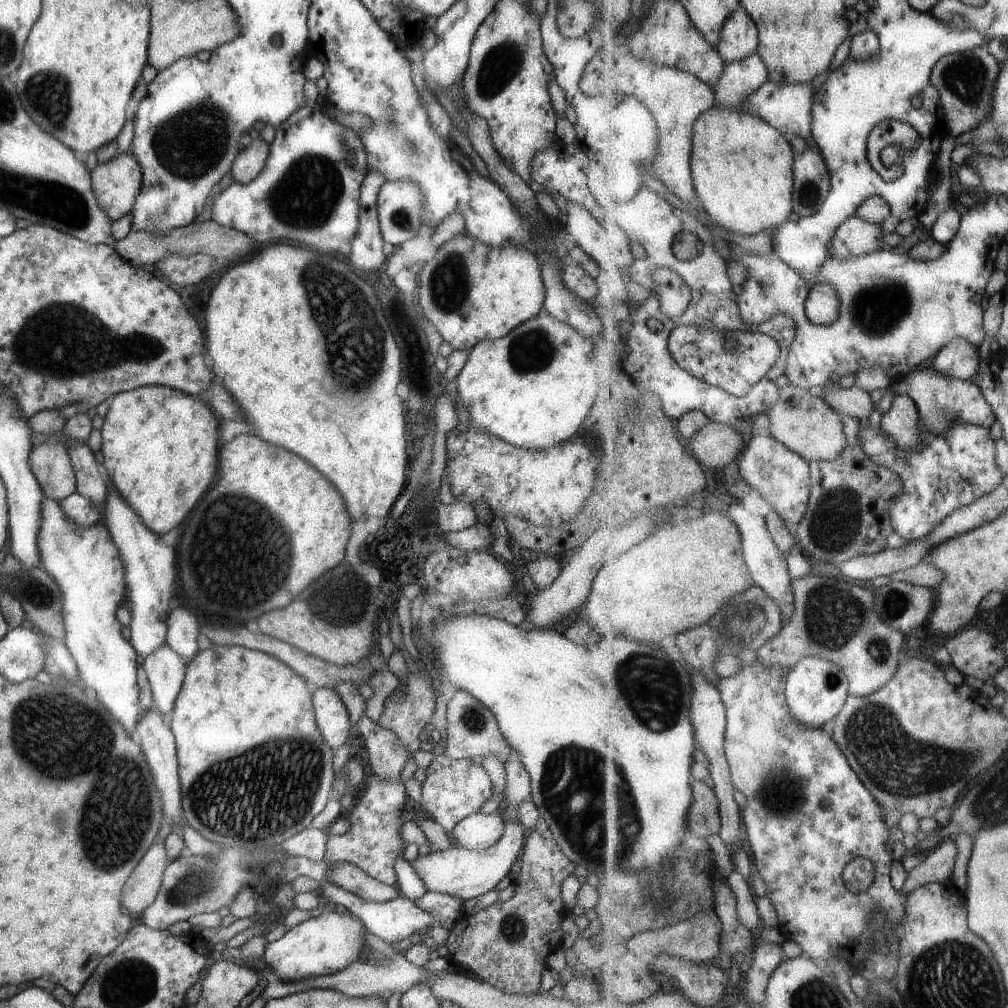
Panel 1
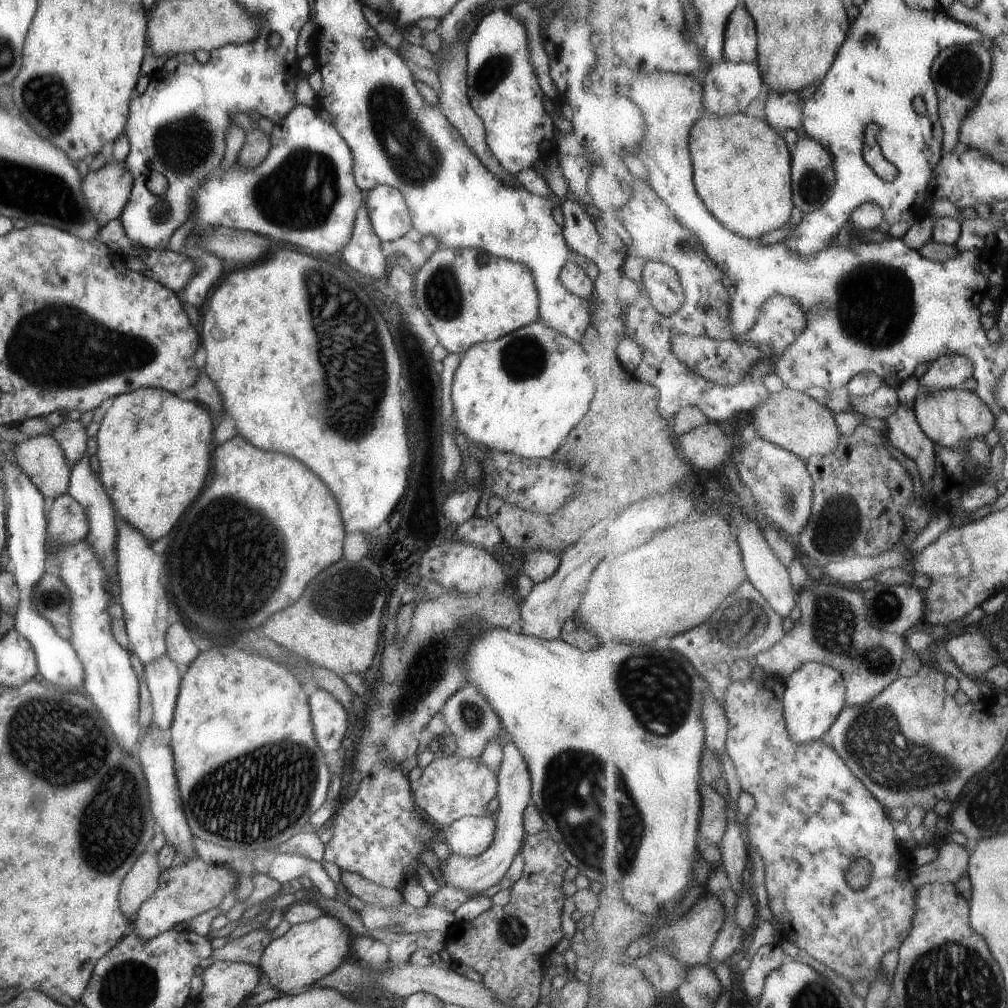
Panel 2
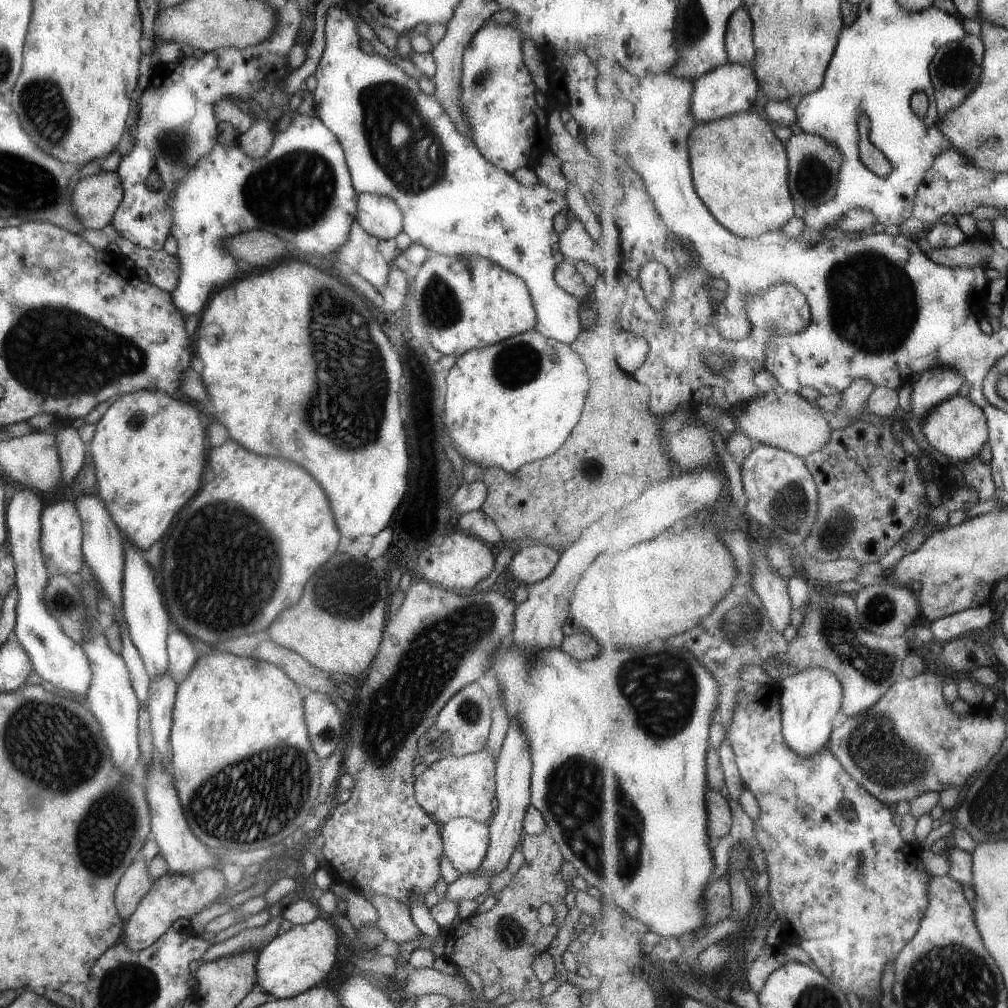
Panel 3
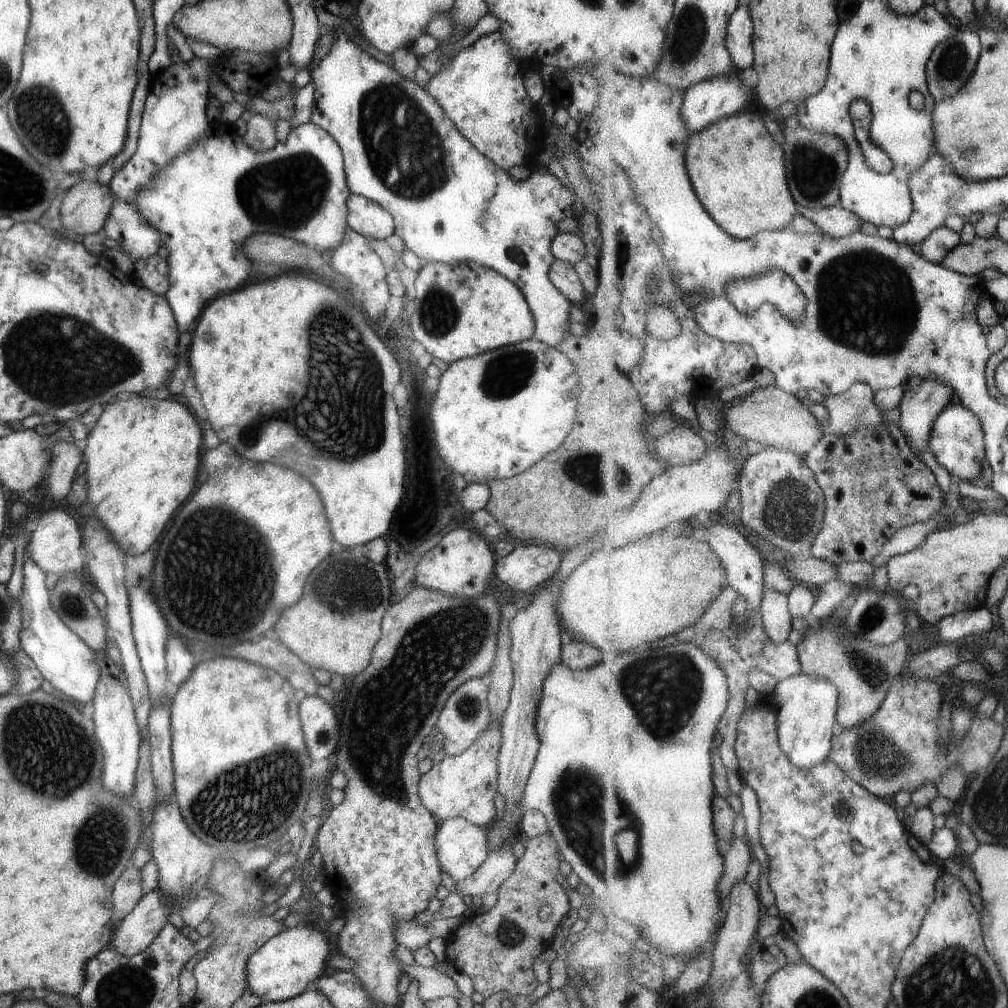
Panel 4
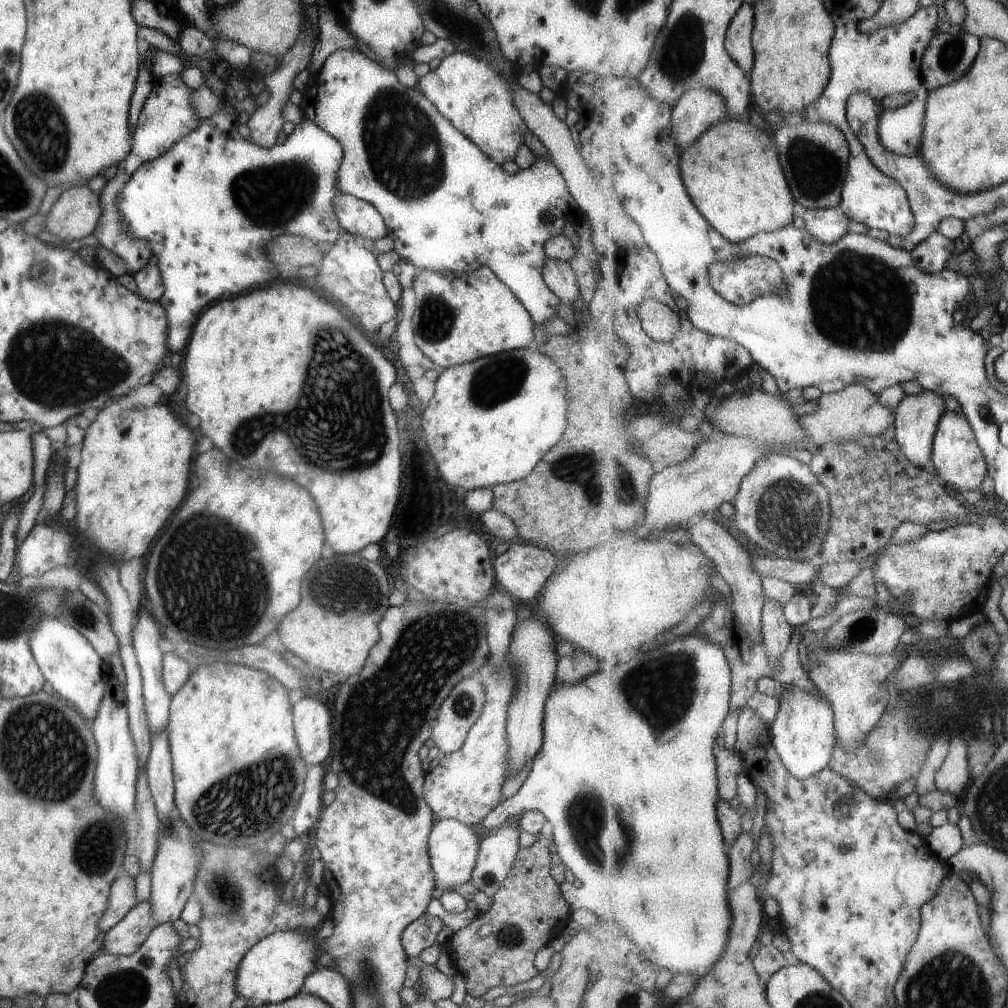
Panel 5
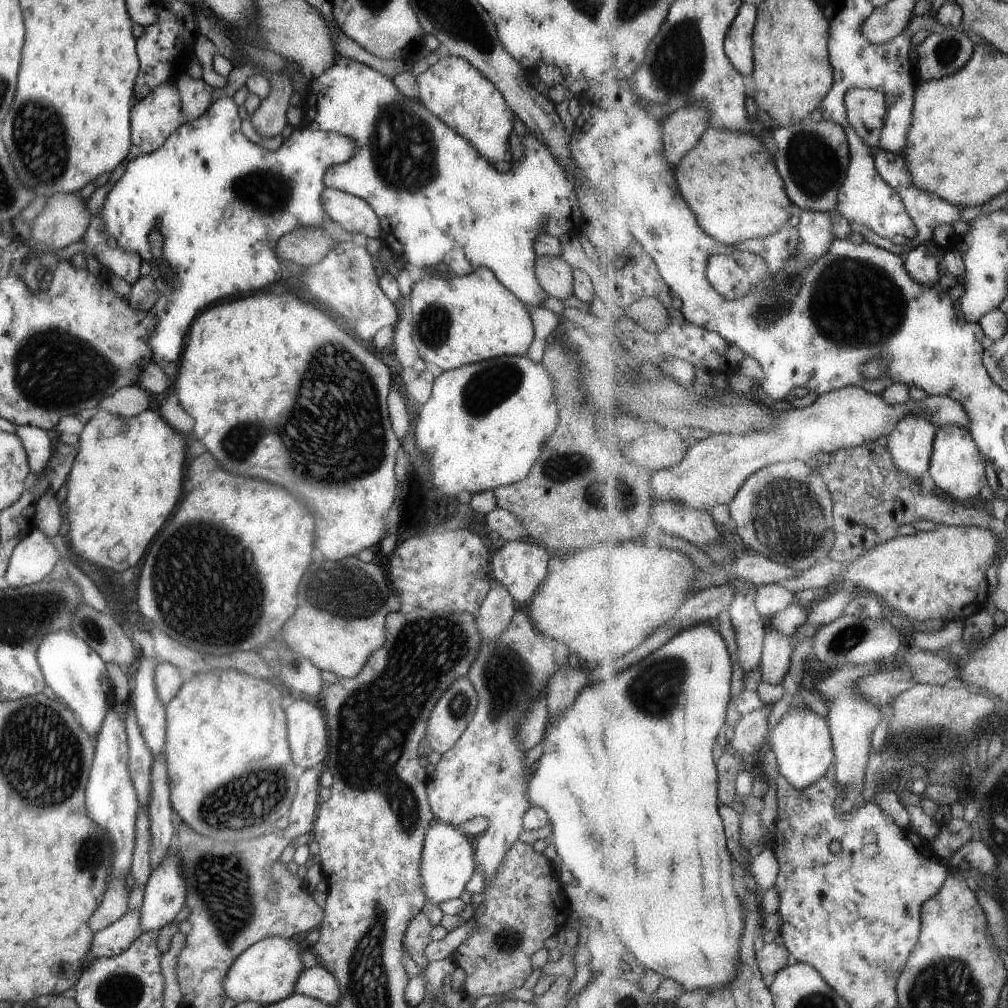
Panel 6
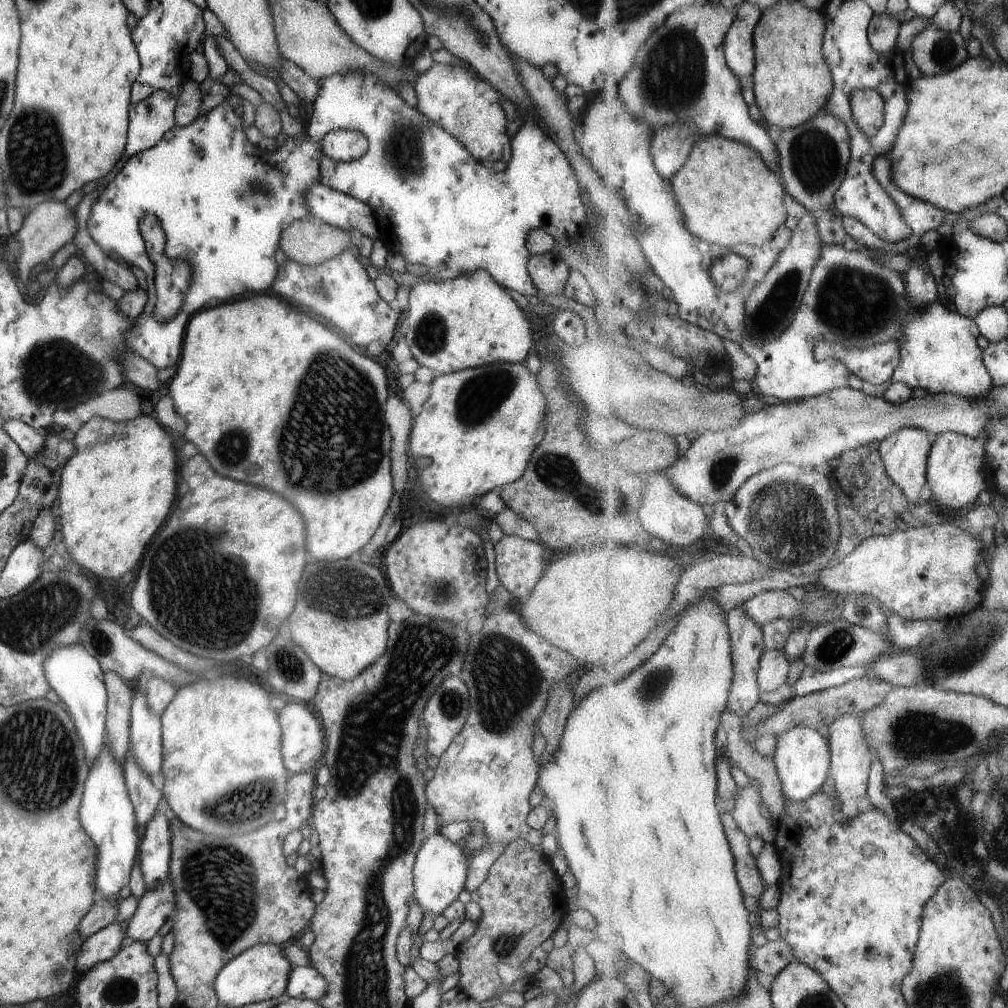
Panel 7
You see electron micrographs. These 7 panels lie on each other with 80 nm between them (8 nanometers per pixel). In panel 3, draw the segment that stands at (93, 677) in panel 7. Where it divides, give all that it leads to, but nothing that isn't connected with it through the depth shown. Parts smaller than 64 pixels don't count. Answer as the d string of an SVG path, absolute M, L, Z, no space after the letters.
M27 487L16 488L7 502L5 526L9 554L14 564L14 587L17 591L15 618L12 633L24 648L32 668L48 688L57 692L86 694L91 669L85 653L78 643L73 642L47 612L43 602L43 589L49 574L46 572L44 558L40 549L41 500Z

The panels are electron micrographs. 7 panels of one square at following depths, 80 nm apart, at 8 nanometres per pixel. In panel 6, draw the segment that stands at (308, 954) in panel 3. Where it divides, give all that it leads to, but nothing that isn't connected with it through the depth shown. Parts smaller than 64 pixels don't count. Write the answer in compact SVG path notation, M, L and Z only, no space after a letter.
M267 937L248 946L231 963L223 977L222 987L225 998L236 1004L253 1000L259 1005L270 1005L279 1002L293 993L294 984L304 969L299 959L299 950L307 947L301 939Z

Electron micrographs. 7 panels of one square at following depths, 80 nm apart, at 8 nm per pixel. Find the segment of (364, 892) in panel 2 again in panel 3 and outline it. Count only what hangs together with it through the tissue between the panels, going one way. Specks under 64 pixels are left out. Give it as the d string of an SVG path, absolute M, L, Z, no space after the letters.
M371 893L361 894L375 908L378 919L372 926L379 929L384 938L396 943L407 942L421 933L413 925L409 910L405 906L394 905L392 898Z

